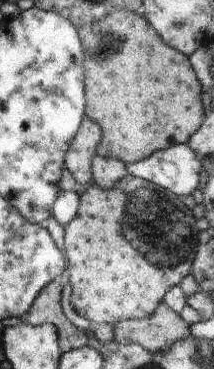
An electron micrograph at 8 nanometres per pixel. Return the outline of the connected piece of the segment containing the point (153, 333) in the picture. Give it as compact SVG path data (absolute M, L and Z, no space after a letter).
M167 304L140 320L122 320L113 326L114 340L120 344L136 343L151 353L162 352L189 337L189 325Z

